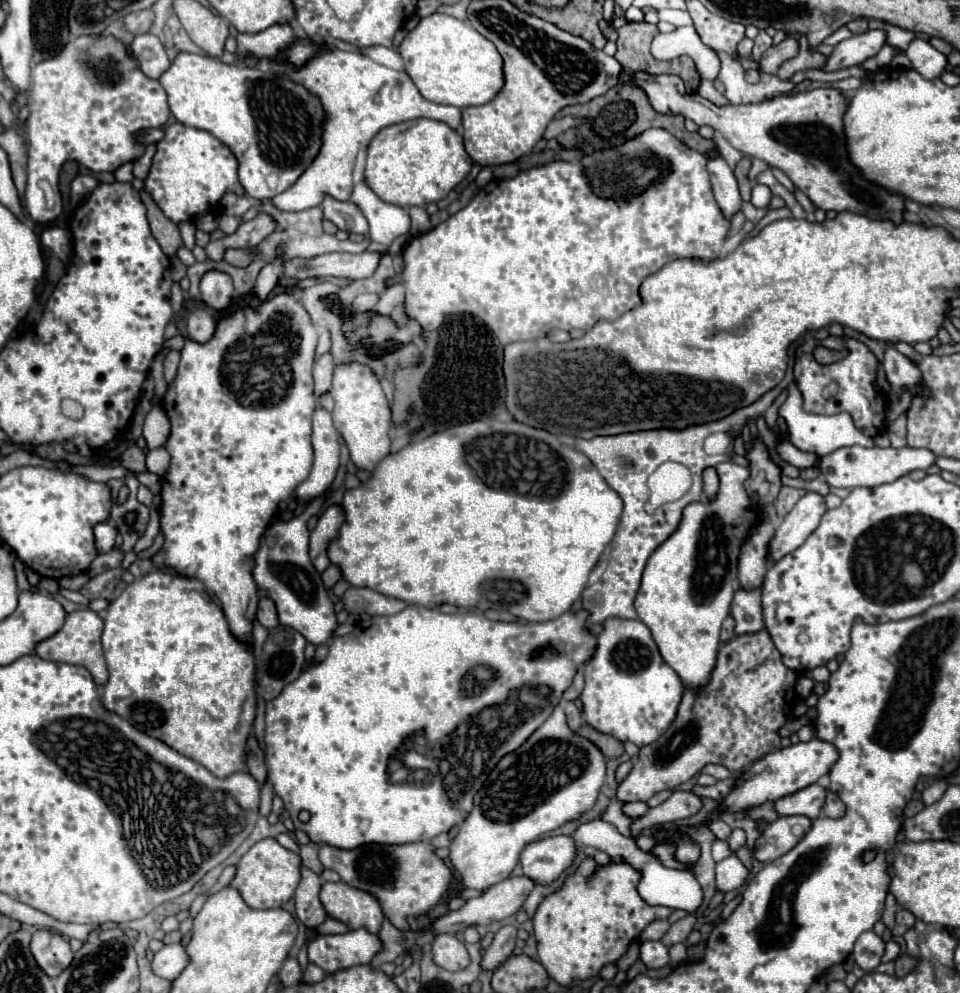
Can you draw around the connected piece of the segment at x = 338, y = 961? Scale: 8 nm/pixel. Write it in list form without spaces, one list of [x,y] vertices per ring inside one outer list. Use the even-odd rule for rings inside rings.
[[[366,929],[348,931],[344,935],[318,935],[308,945],[308,959],[324,971],[334,973],[354,965],[368,965],[380,947],[378,935]]]

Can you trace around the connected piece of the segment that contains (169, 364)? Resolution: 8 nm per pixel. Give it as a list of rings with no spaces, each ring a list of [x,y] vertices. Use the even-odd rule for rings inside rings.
[[[170,349],[168,355],[164,357],[164,375],[166,375],[166,383],[170,383],[170,381],[176,377],[178,361],[180,361],[180,353],[178,353],[176,349]]]

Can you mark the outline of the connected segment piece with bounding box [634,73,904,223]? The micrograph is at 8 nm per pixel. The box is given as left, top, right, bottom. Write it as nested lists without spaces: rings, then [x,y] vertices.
[[[636,73],[634,85],[648,93],[650,103],[658,113],[678,113],[698,125],[710,125],[744,155],[762,159],[768,165],[782,169],[816,207],[824,211],[848,209],[874,219],[892,219],[894,223],[902,223],[902,195],[892,193],[874,181],[868,181],[850,161],[842,121],[848,105],[842,91],[824,87],[788,97],[774,97],[754,105],[716,107],[714,103],[702,99],[698,93],[686,93],[678,75],[654,77],[648,73]]]

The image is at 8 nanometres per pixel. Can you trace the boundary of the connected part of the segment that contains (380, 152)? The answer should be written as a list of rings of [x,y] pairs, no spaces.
[[[410,119],[398,125],[390,125],[382,129],[368,145],[368,159],[366,159],[366,183],[382,201],[394,201],[394,205],[408,207],[426,207],[428,203],[436,203],[444,199],[472,169],[472,157],[464,149],[462,135],[448,127],[442,121],[434,119]]]

